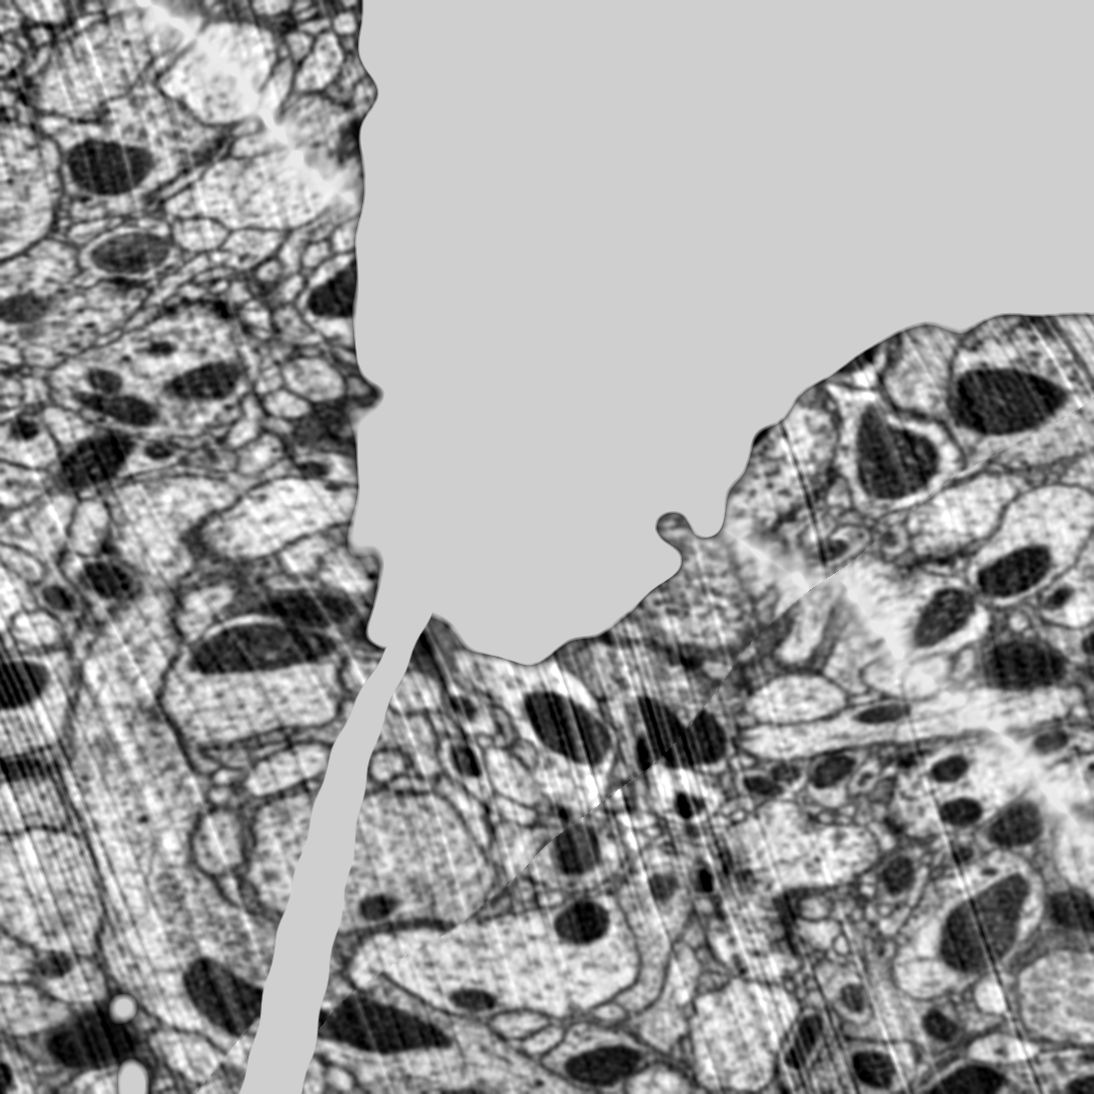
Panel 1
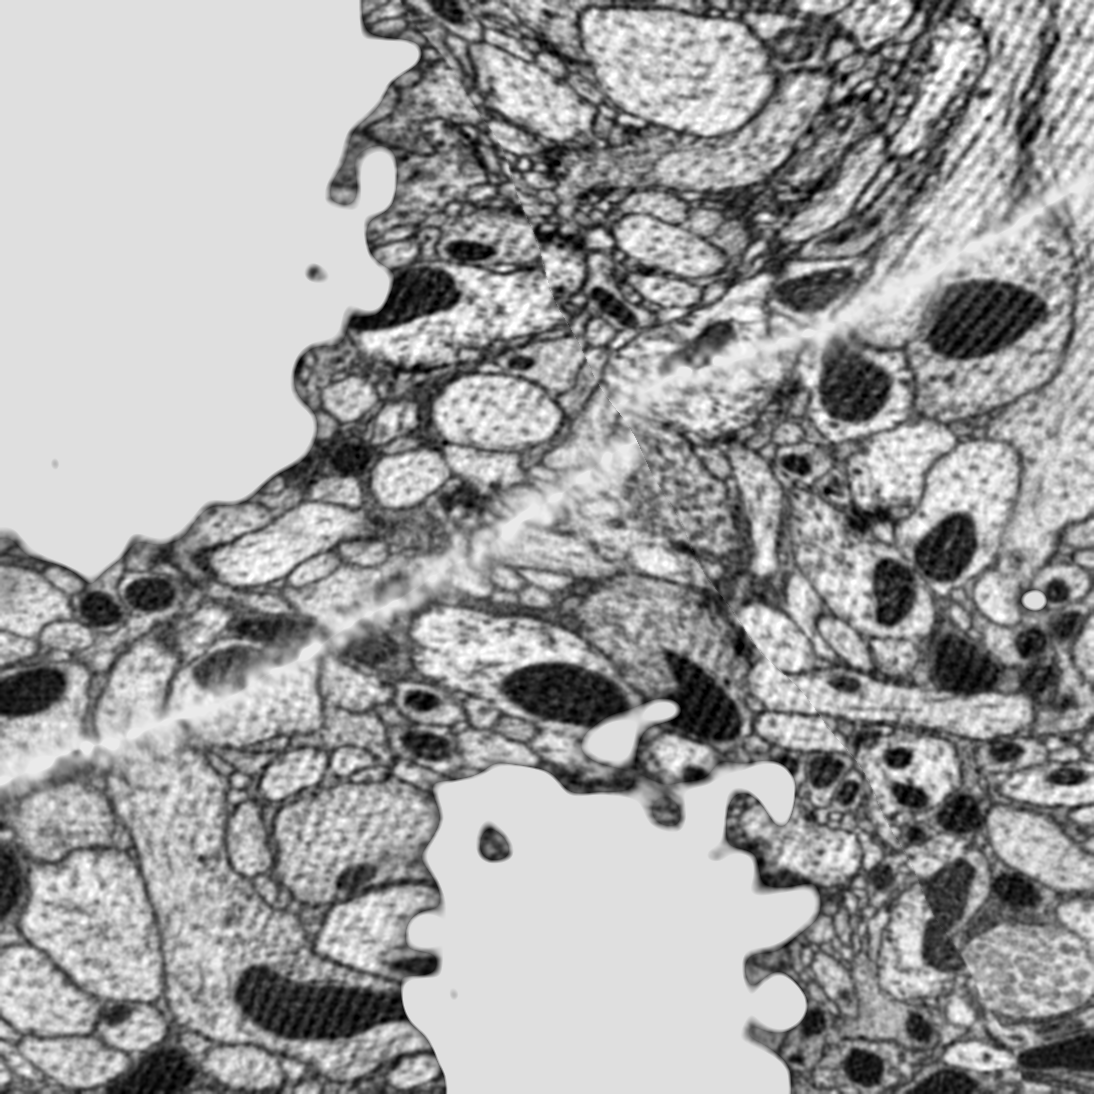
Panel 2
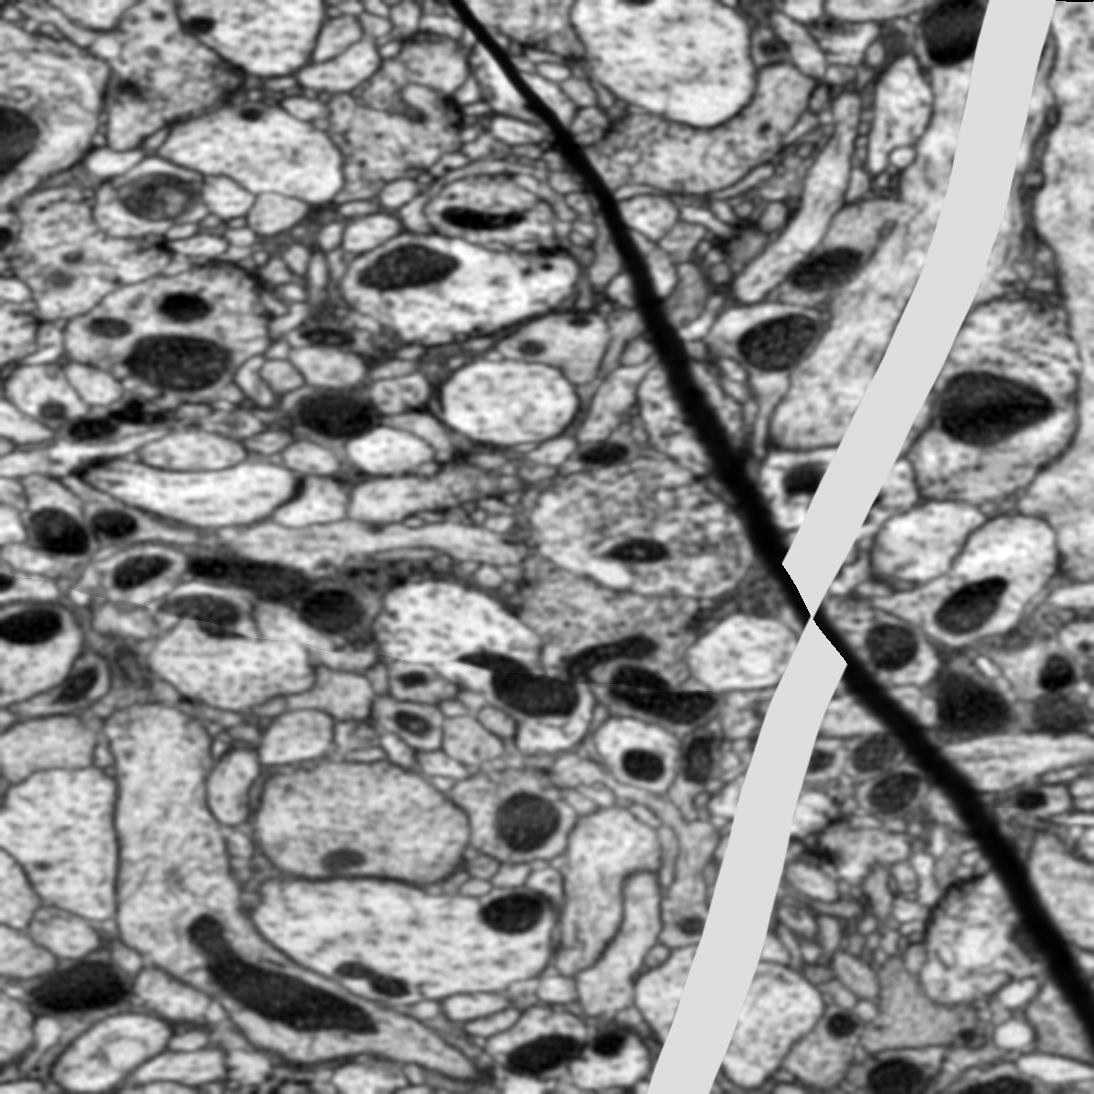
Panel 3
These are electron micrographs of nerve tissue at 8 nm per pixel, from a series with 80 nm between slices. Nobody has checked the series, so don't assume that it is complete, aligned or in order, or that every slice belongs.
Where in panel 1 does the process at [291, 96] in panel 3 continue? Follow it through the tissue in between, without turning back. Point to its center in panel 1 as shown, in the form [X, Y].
[252, 145]

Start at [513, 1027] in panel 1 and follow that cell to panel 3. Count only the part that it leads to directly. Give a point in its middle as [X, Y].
[459, 1007]

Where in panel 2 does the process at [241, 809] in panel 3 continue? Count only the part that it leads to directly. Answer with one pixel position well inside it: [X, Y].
[248, 851]

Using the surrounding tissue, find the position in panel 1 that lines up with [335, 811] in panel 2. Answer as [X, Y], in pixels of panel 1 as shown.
[374, 818]

